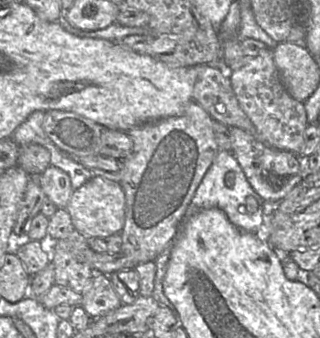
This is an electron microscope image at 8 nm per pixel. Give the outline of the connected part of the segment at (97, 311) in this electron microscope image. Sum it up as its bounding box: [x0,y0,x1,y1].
[81,272,123,318]

